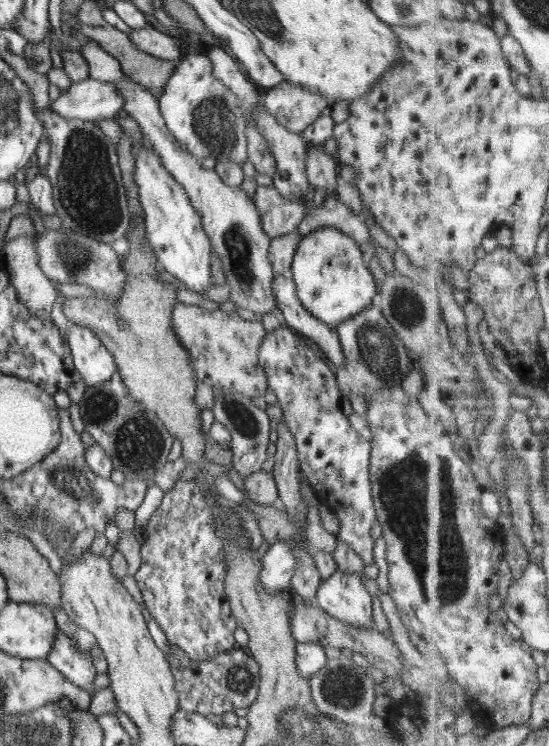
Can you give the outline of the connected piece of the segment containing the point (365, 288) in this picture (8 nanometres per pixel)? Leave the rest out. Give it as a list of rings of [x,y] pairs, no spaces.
[[[320,227],[310,234],[304,235],[299,242],[292,261],[290,278],[294,281],[300,302],[312,314],[312,317],[330,325],[332,329],[337,329],[342,322],[371,306],[372,298],[376,296],[378,288],[374,276],[370,272],[371,270],[367,266],[367,258],[360,251],[358,243],[353,238],[336,228]]]

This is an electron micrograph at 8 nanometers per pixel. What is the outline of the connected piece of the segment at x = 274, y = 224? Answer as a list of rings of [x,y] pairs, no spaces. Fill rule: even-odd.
[[[257,185],[255,205],[261,225],[270,238],[296,231],[307,215],[306,205],[299,198],[285,198],[274,186]]]

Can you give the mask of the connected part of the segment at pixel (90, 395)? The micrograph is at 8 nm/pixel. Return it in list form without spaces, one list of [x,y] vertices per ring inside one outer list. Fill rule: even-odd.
[[[120,371],[99,386],[86,387],[79,403],[79,413],[84,422],[84,431],[89,432],[110,456],[113,469],[130,480],[148,480],[167,464],[174,438],[157,414],[150,412],[142,403],[136,401],[124,385]]]

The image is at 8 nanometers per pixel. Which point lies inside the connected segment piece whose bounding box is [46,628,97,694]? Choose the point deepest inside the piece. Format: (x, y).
(77, 667)

